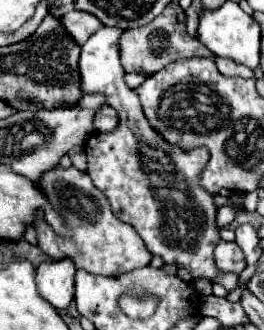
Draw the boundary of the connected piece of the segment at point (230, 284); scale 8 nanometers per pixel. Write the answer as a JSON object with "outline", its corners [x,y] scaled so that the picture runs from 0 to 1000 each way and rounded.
{"outline":[[[379,82],[311,136],[303,161],[311,276],[394,282],[409,318],[455,348],[455,385],[439,385],[439,397],[371,403],[326,427],[326,524],[409,597],[424,645],[523,700],[576,773],[606,773],[621,797],[697,809],[735,845],[780,839],[803,858],[833,858],[856,882],[886,882],[909,864],[909,839],[894,827],[841,827],[818,809],[803,767],[818,730],[833,724],[811,670],[811,603],[750,561],[750,524],[788,488],[788,458],[773,458],[773,445],[689,458],[682,445],[621,427],[621,415],[561,379],[523,288],[462,239],[470,209],[455,191],[455,106],[455,82]]]}

